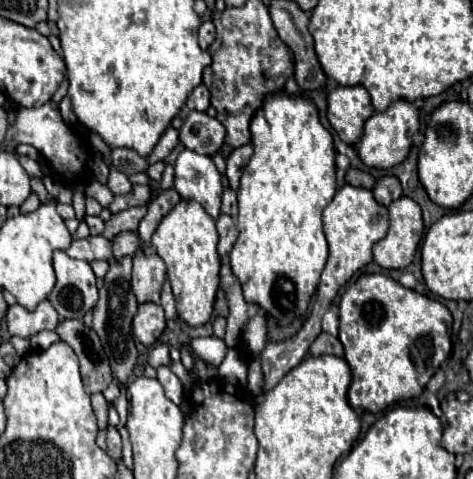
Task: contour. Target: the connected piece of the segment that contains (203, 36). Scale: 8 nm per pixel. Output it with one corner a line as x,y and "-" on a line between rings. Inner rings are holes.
210,20
202,22
200,28
198,28
198,44
202,50
206,50
214,40
214,24

